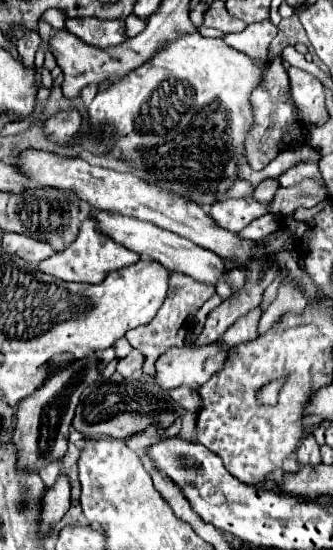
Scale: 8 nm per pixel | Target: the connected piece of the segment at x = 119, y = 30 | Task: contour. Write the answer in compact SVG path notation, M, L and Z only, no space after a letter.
M77 17L77 19L67 19L65 27L67 31L83 39L87 45L101 47L101 49L121 45L125 41L125 23L119 19L103 21L91 17Z

